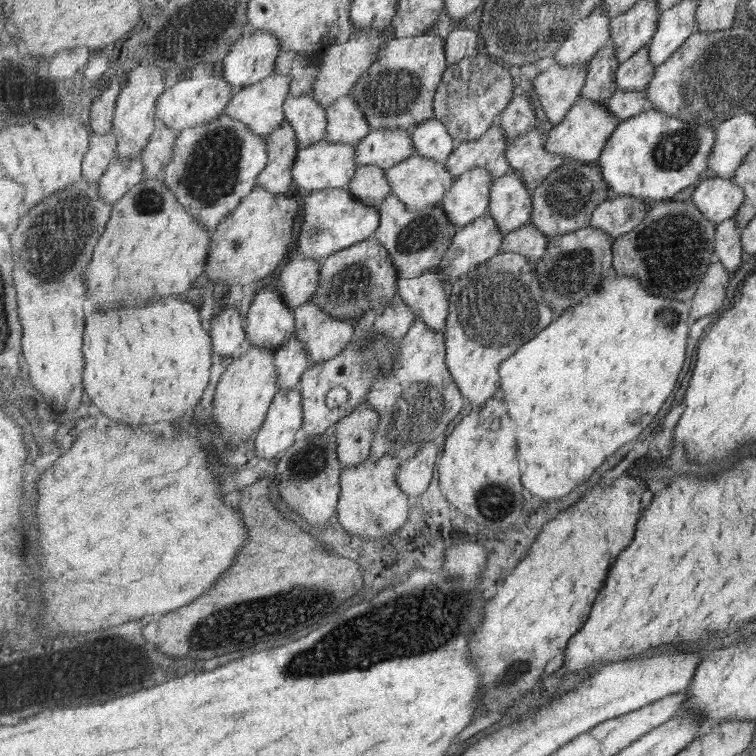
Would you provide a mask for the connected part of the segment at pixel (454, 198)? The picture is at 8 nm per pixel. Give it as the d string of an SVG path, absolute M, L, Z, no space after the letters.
M485 168L461 174L441 202L449 220L462 228L487 215L493 182L493 174Z

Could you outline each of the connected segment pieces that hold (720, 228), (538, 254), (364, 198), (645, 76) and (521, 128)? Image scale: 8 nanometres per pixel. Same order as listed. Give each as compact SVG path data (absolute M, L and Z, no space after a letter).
M736 218L717 225L717 233L715 233L715 259L721 260L723 266L733 274L735 270L739 270L741 262L743 262L743 240L742 230L737 228Z
M527 223L513 232L504 235L505 240L501 245L500 253L515 252L529 256L531 262L541 262L545 249L549 245L549 236L545 236L539 228L535 228L533 224Z
M371 164L357 168L348 189L357 200L377 208L393 192L387 180L387 170Z
M651 44L638 50L629 60L620 63L617 71L618 90L643 92L655 76L657 66L651 61Z
M529 92L516 95L509 103L508 108L501 114L500 122L505 130L507 139L514 140L517 137L525 136L537 126L535 118L537 109L534 94Z

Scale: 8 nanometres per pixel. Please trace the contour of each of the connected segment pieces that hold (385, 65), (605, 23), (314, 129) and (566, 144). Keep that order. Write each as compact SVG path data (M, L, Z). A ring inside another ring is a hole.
M429 32L417 37L391 38L379 49L379 59L361 75L351 92L371 132L385 128L412 132L434 117L435 95L449 67L445 43L446 40Z
M602 6L593 14L577 22L569 38L553 54L554 62L561 66L589 63L600 50L611 42L611 18Z
M311 94L289 97L285 101L285 116L297 134L299 151L323 141L327 135L327 107Z
M580 98L573 105L573 108L567 113L567 117L559 125L554 127L549 132L549 139L546 140L545 148L551 154L559 154L563 156L565 161L581 160L583 162L597 161L601 156L605 145L613 135L613 131L621 125L621 120L612 114L611 110L601 102L589 100L589 98Z

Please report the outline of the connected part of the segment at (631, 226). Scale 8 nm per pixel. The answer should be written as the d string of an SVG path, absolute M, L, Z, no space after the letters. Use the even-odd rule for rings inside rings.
M613 195L593 211L592 226L611 234L613 239L635 230L648 215L651 203L635 196Z

